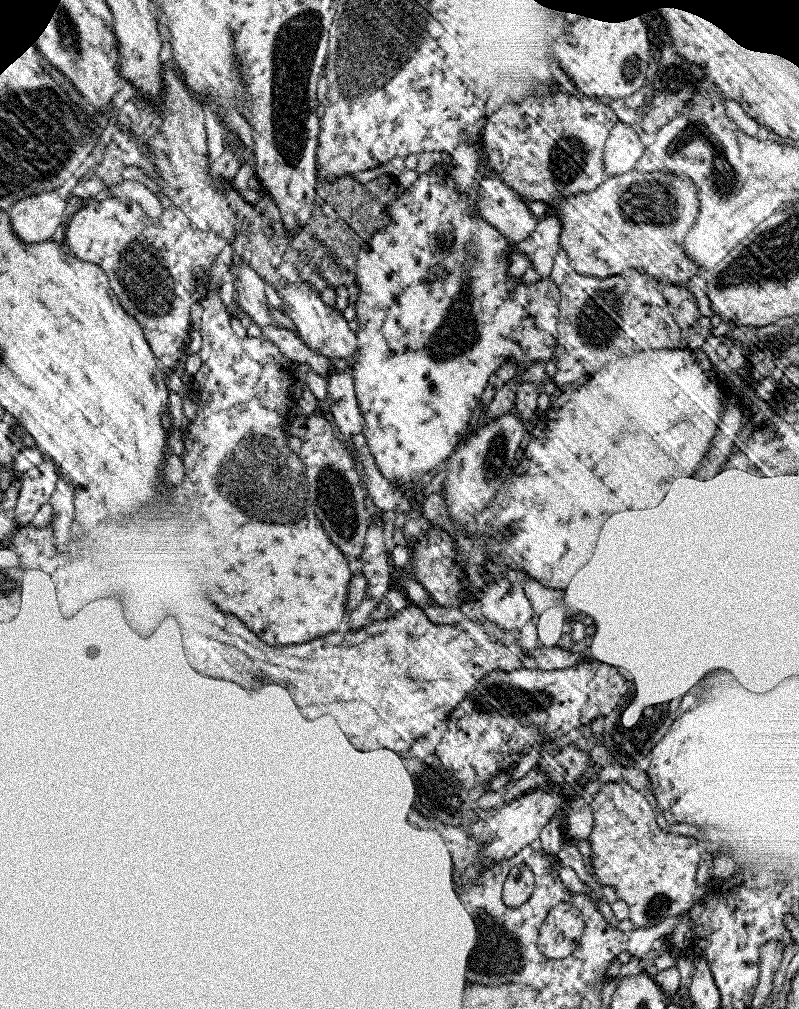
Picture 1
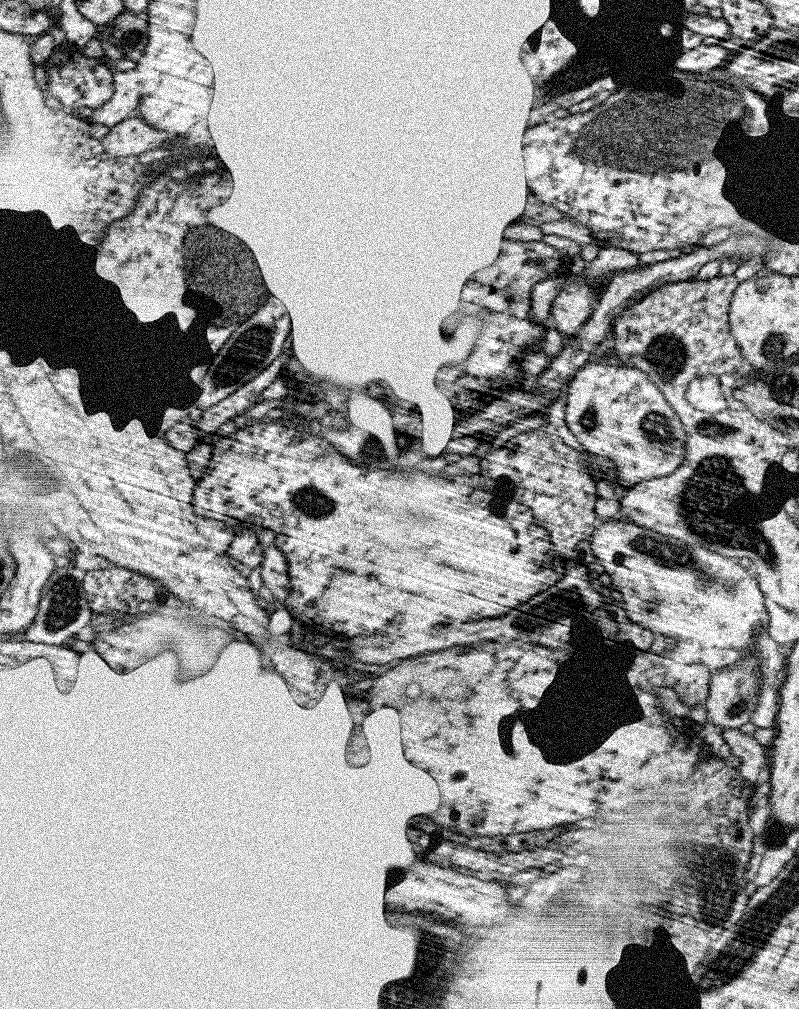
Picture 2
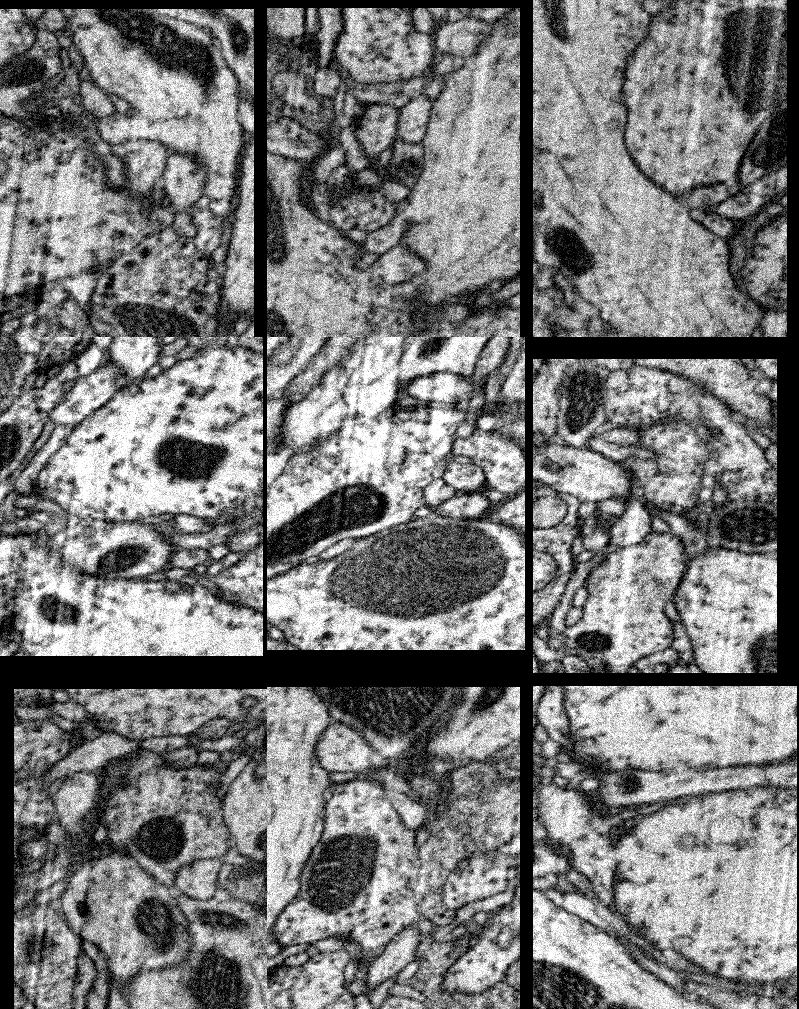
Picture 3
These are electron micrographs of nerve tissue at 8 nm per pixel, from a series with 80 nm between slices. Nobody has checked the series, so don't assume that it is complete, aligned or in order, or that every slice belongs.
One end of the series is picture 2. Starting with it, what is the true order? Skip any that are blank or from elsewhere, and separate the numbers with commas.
2, 3, 1

